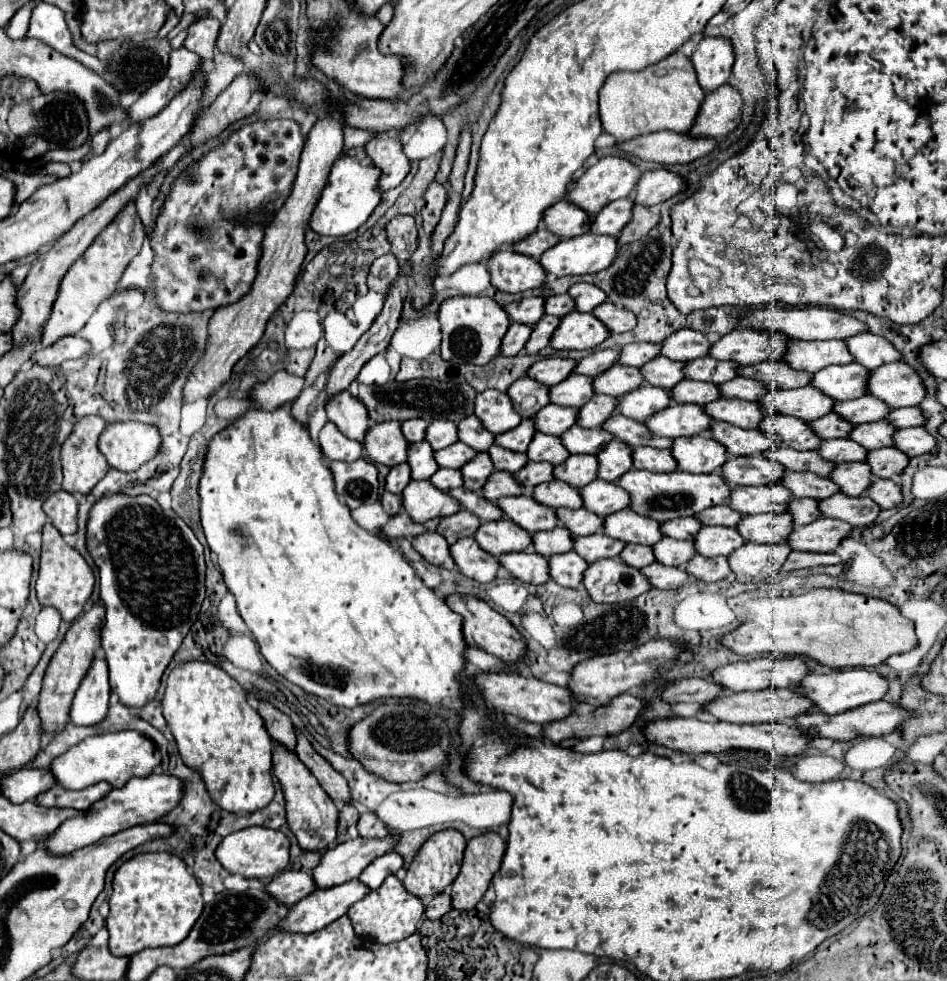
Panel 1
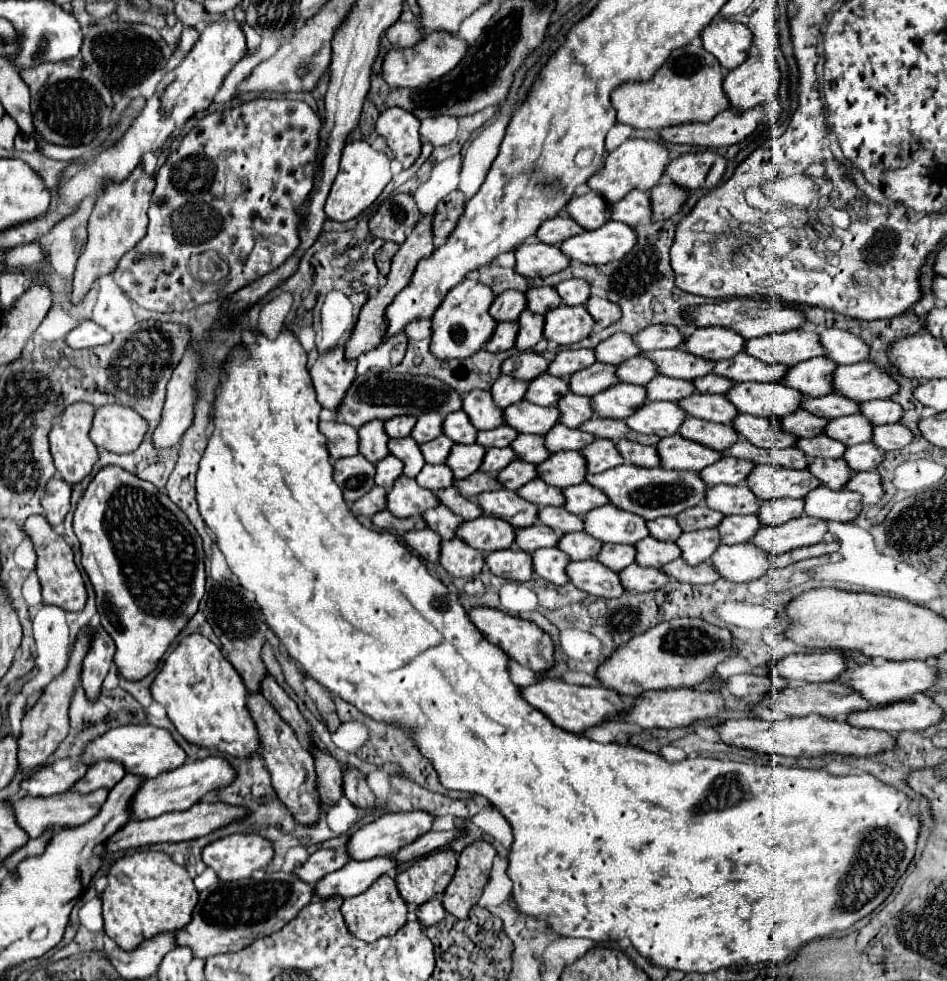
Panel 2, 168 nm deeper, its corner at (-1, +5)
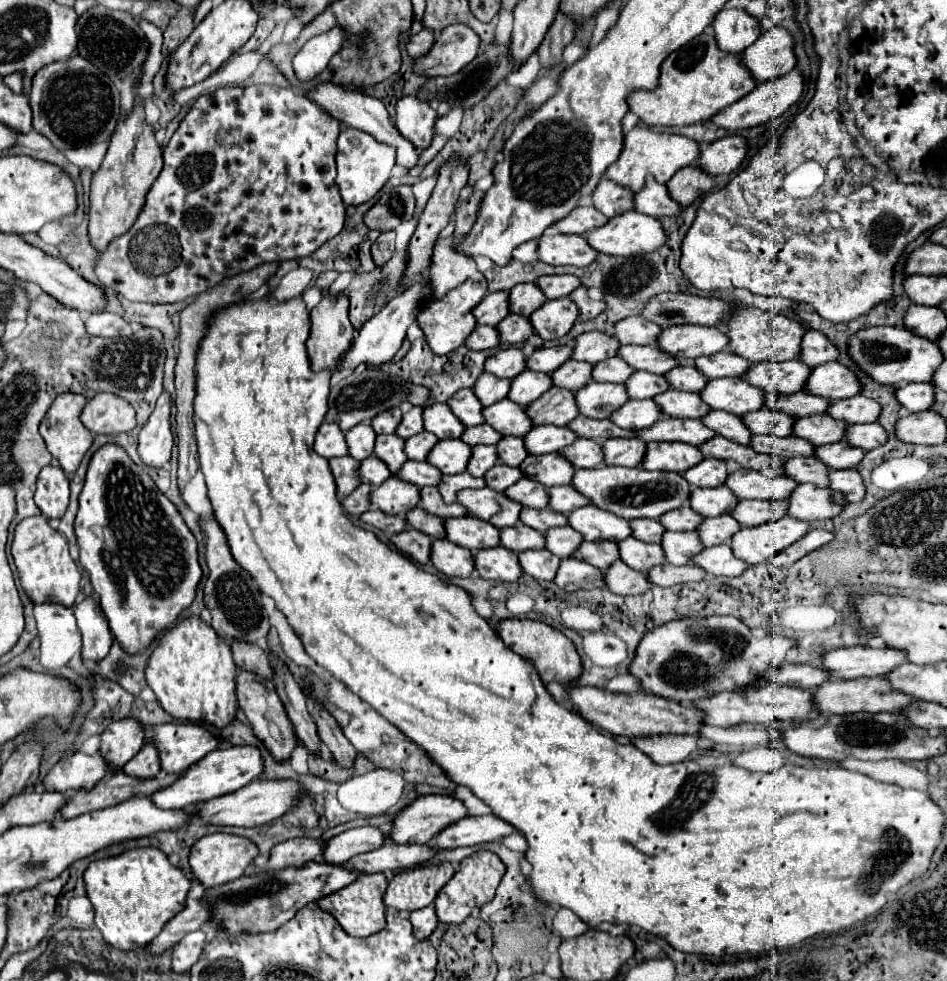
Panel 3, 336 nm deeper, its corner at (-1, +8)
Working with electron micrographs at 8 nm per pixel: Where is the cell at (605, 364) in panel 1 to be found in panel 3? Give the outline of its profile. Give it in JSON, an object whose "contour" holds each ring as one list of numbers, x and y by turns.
{"contour":[[552,346,552,348,542,348,536,350,530,358,528,358,528,368,536,370,536,372,546,372,552,374,554,368,560,368,560,364,564,364,566,360,572,358,572,346]]}

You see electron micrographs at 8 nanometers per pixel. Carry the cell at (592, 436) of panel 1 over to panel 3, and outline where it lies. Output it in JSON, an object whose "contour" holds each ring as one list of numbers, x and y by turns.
{"contour":[[534,426,526,436,524,444,530,454,550,454,576,442,576,432,562,426]]}

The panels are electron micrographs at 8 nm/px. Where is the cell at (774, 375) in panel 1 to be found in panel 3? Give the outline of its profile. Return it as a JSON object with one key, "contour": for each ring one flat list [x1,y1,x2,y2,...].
{"contour":[[728,350,720,352,720,354,714,354,714,356,696,358,694,364,708,378,726,378,726,376,744,378,744,372,750,368,748,360,736,356,734,352,728,352]]}

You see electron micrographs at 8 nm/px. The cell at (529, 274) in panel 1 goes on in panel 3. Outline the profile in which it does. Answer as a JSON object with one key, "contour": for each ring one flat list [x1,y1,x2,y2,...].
{"contour":[[556,234,556,236,542,236,538,240,538,260,552,266,578,266,584,268,592,264,596,258,596,250,588,248,582,236,570,234]]}

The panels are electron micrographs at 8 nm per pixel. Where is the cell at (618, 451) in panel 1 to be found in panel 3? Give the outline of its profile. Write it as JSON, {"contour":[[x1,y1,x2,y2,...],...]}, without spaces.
{"contour":[[578,438,568,448,562,448,560,454,568,458,574,468,598,468,604,464,604,450,600,448,600,442]]}

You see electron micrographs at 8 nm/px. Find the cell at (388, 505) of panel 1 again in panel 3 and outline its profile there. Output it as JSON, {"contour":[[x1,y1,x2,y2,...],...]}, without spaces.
{"contour":[[360,484,360,488,356,488,344,502,342,502,342,506,344,506,344,510,348,512,348,514,352,514,352,516,362,516,372,504,370,504,370,500,368,500,368,496,370,496,370,484]]}

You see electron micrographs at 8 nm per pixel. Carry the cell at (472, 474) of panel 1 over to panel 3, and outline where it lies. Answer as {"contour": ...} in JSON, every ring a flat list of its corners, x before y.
{"contour":[[440,440,428,454,428,462,442,470,442,474,460,474,466,470,470,454,472,446,462,440]]}

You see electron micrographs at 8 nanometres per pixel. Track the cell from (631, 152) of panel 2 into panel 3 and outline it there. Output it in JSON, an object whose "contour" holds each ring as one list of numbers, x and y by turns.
{"contour":[[632,128,624,136,624,148,620,152,620,158,606,168,604,176,614,180,616,184,630,188,632,192,638,192,644,186,644,178,652,176,656,182,664,184,668,182,680,168,690,166,698,156,698,142,686,138,686,136,676,136,676,134,658,134,648,128]]}

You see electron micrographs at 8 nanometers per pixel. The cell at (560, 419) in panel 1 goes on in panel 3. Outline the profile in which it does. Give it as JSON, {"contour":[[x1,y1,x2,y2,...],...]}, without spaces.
{"contour":[[508,398,484,408,484,418,486,424,490,424,502,436,526,436,534,426,532,422,528,422,528,414,524,412,524,406]]}

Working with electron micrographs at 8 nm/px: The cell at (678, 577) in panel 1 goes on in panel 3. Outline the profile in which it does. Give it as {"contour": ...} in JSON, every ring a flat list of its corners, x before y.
{"contour":[[616,560,606,570,606,584,610,592,620,594,620,596,644,594,652,588,652,584,648,584,648,574,628,568,628,564,624,564,622,560]]}

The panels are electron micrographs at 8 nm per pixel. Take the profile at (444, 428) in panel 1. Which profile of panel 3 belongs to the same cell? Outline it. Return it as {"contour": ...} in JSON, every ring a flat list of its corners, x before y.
{"contour":[[414,406,414,408,410,408,410,410,404,414,404,418,402,418,400,428,396,430,396,434,402,436,404,440,408,440,410,436,416,436,416,432,422,432,422,430,424,430,422,424,424,424,422,408,420,408,420,406]]}

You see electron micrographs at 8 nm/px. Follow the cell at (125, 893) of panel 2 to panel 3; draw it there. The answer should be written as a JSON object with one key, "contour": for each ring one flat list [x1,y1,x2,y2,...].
{"contour":[[134,848,124,854,90,862,84,872,86,892,96,912,96,928,104,940,118,950,142,950,164,924,184,910,190,880,172,866,168,856,158,848]]}

